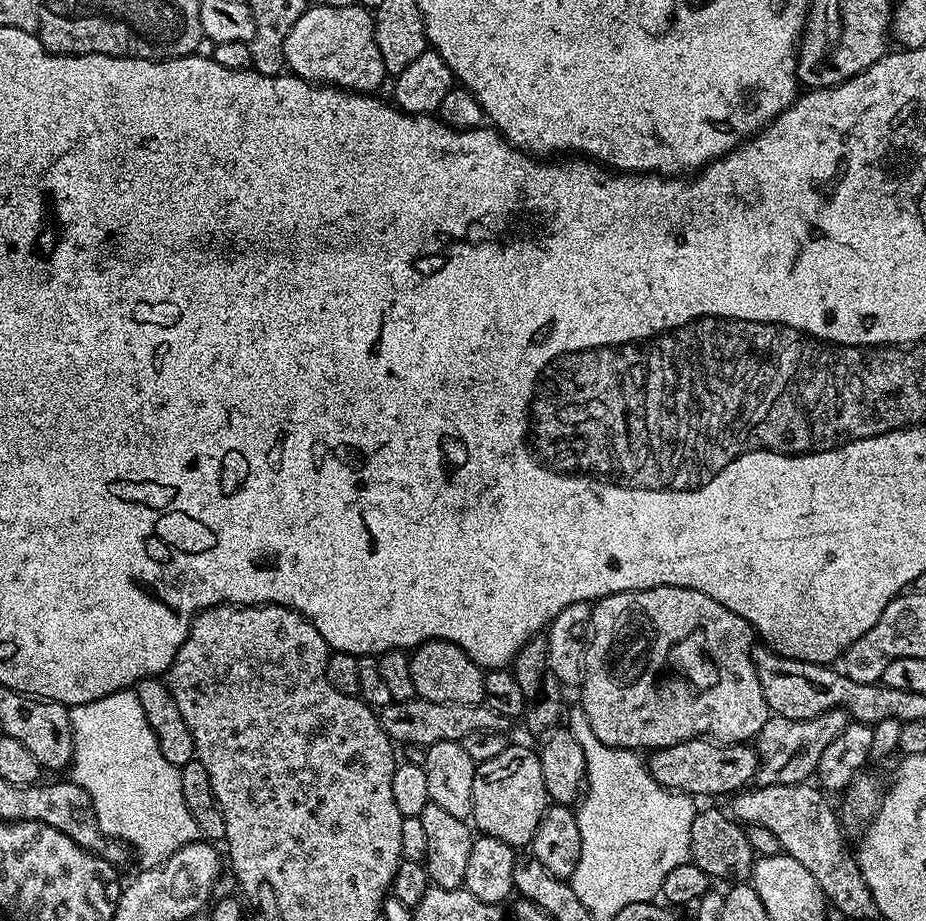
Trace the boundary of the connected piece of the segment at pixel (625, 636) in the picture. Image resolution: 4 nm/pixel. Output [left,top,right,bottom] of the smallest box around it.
[578,586,770,750]

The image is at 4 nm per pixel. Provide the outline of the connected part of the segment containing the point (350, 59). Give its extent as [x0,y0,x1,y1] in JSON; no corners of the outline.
[284,6,386,94]

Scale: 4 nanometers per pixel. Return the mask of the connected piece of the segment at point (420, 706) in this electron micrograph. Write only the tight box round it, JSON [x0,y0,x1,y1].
[379,698,509,746]

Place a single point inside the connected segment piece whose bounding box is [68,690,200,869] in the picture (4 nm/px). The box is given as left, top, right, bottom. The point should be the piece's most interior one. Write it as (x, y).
(137, 796)

